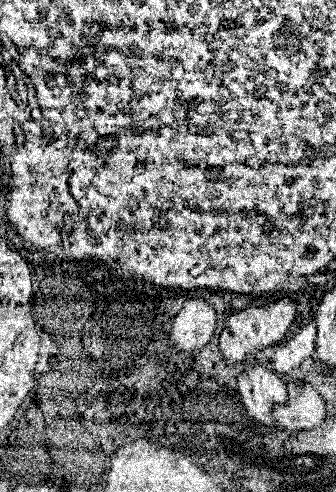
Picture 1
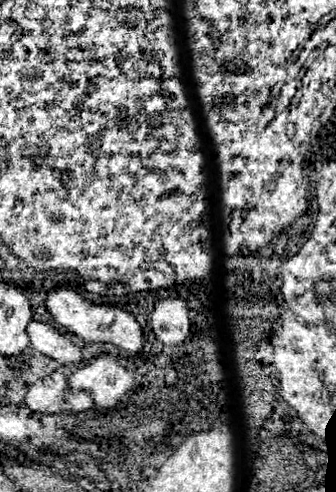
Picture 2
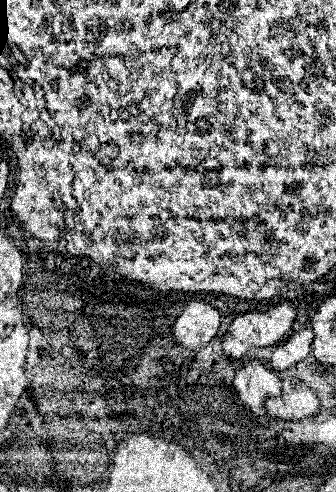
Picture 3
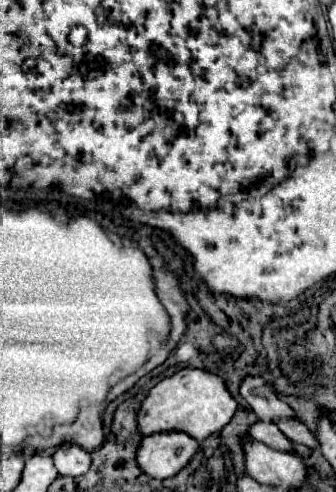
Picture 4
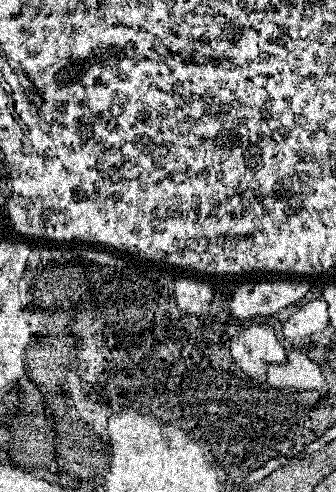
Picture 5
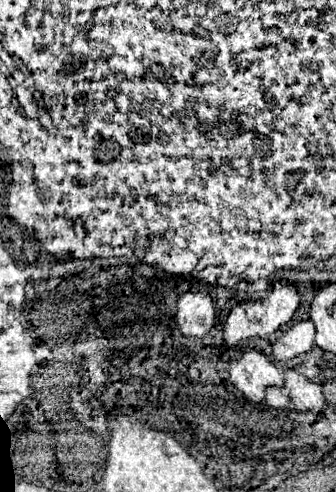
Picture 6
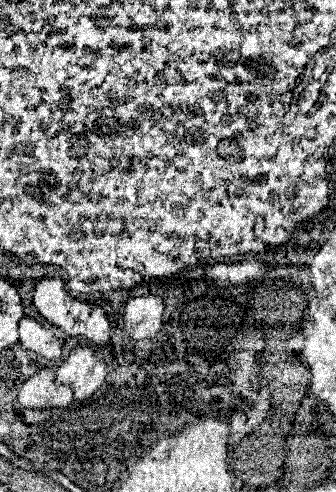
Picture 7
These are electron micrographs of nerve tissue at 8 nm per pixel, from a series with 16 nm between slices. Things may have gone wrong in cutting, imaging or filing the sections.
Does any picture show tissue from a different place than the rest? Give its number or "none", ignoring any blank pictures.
4

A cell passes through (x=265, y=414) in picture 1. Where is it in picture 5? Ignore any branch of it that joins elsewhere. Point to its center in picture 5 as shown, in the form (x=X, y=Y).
(x=254, y=348)

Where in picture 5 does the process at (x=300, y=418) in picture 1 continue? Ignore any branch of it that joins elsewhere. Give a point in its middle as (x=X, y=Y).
(x=299, y=373)

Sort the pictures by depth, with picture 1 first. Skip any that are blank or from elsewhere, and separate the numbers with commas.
1, 3, 2, 6, 7, 5

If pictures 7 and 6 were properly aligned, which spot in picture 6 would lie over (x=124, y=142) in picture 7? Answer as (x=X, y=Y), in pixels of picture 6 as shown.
(x=214, y=143)

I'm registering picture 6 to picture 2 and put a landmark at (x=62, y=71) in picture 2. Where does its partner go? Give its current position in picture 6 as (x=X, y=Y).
(x=282, y=66)

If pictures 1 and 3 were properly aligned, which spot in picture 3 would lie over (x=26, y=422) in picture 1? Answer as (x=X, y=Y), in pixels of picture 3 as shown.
(x=26, y=424)

